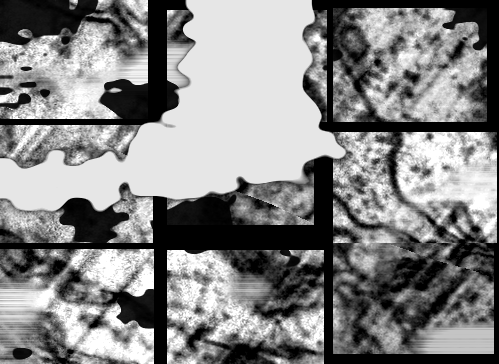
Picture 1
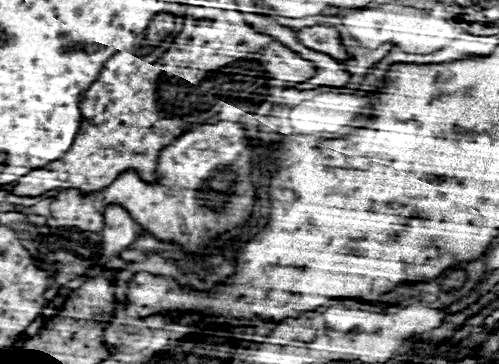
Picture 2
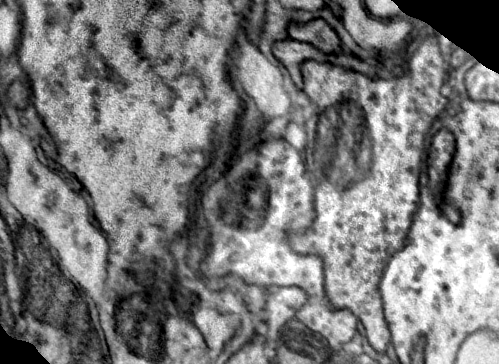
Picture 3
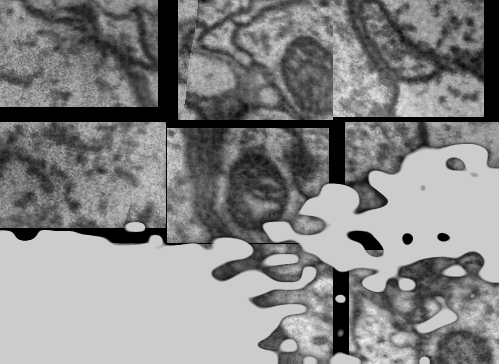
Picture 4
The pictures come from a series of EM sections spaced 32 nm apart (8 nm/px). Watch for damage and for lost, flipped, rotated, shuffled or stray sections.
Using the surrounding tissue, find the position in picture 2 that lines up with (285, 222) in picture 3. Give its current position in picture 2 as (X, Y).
(179, 175)

